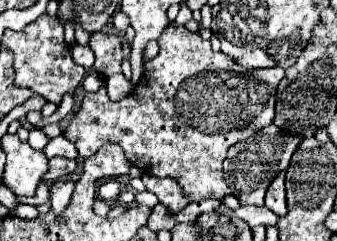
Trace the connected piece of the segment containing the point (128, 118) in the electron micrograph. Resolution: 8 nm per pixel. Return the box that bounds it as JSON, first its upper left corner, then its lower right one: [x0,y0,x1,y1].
[63,23,285,201]

